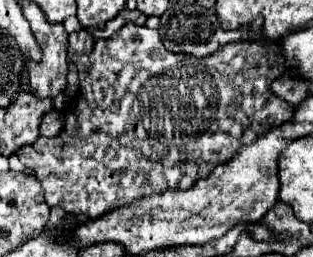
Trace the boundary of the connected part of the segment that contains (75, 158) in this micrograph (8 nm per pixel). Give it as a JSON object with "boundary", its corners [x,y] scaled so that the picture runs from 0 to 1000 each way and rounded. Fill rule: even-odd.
{"boundary":[[[403,93],[383,125],[371,125],[371,140],[358,140],[351,156],[307,156],[294,202],[275,210],[236,210],[236,249],[249,265],[249,304],[256,304],[256,389],[236,389],[230,412],[204,420],[211,444],[211,498],[192,529],[173,537],[141,537],[134,568],[77,568],[51,591],[51,607],[64,615],[64,630],[89,654],[102,654],[115,669],[115,693],[128,700],[134,732],[141,732],[141,770],[147,794],[160,809],[198,809],[224,833],[275,833],[288,848],[319,848],[326,833],[383,809],[396,794],[435,786],[460,763],[479,755],[511,755],[524,739],[594,739],[607,724],[620,724],[620,708],[633,708],[633,693],[658,693],[658,677],[671,677],[671,661],[703,638],[722,630],[735,615],[735,599],[748,599],[748,584],[773,560],[786,560],[792,529],[824,521],[837,506],[850,506],[850,490],[882,490],[907,467],[927,467],[939,451],[939,412],[920,405],[914,389],[888,381],[882,366],[863,358],[863,327],[907,288],[914,272],[914,233],[901,210],[888,210],[882,171],[831,171],[818,156],[754,156],[735,163],[722,179],[709,179],[703,195],[690,195],[684,210],[658,218],[658,226],[620,226],[620,218],[581,218],[581,210],[550,210],[524,187],[511,140],[498,117],[473,117],[466,101],[422,101]],[[415,109],[447,109],[428,117],[422,132],[409,132]]]}

